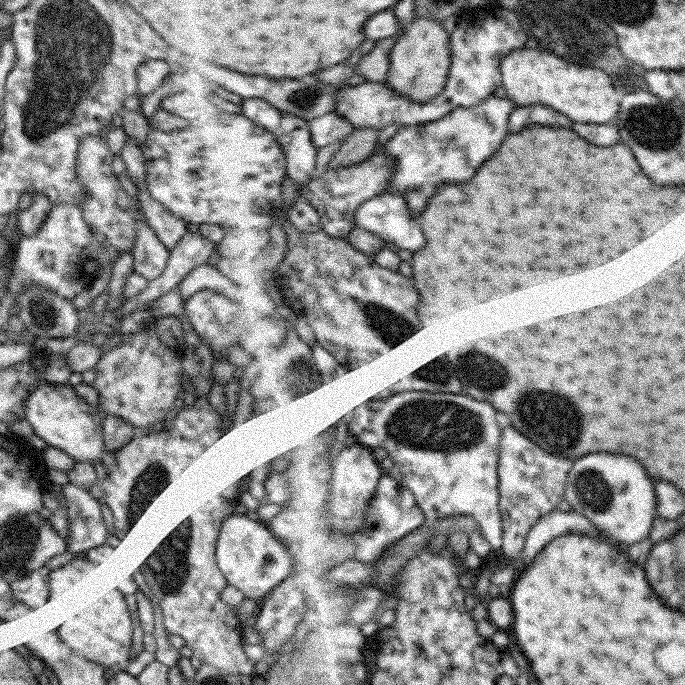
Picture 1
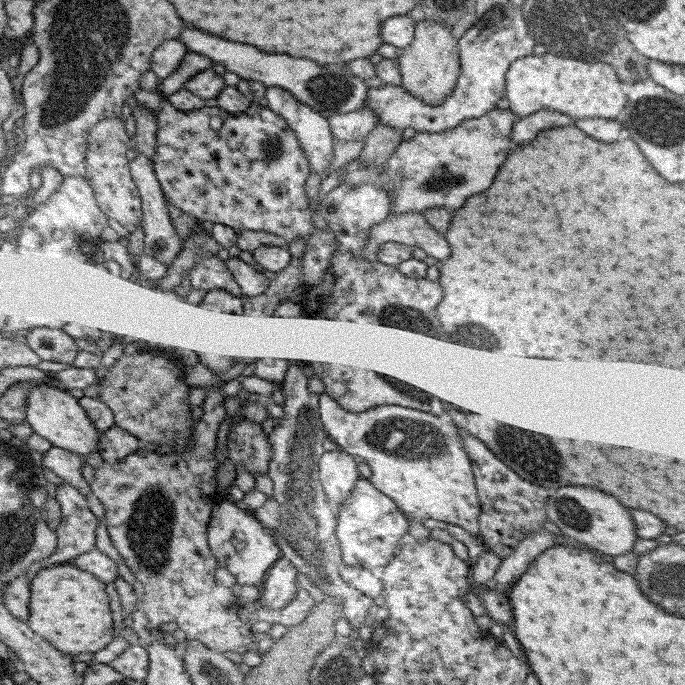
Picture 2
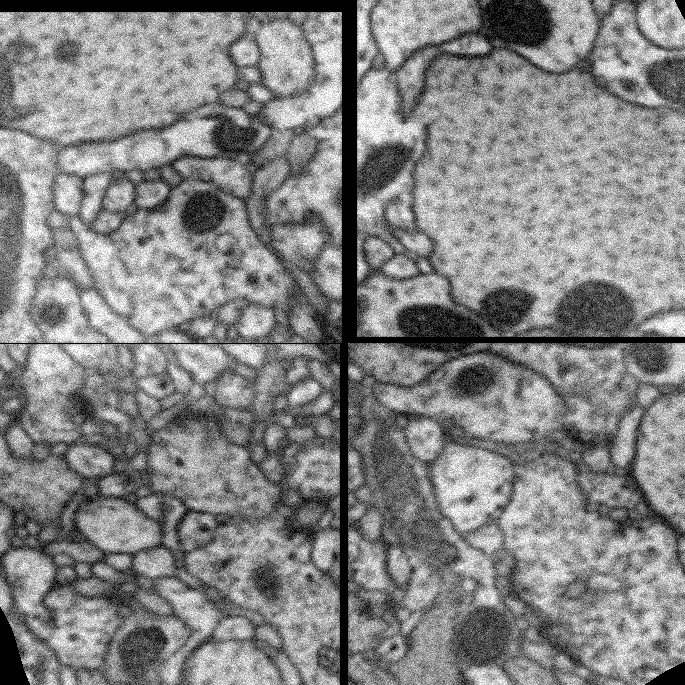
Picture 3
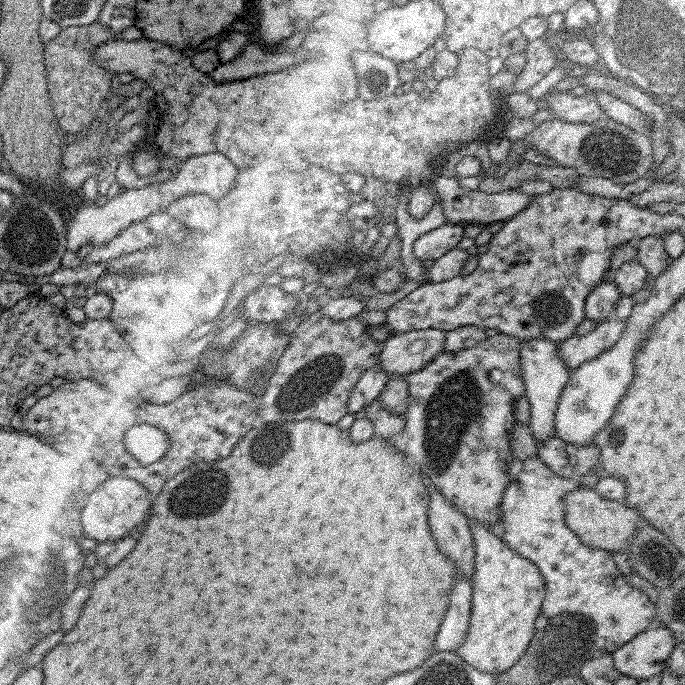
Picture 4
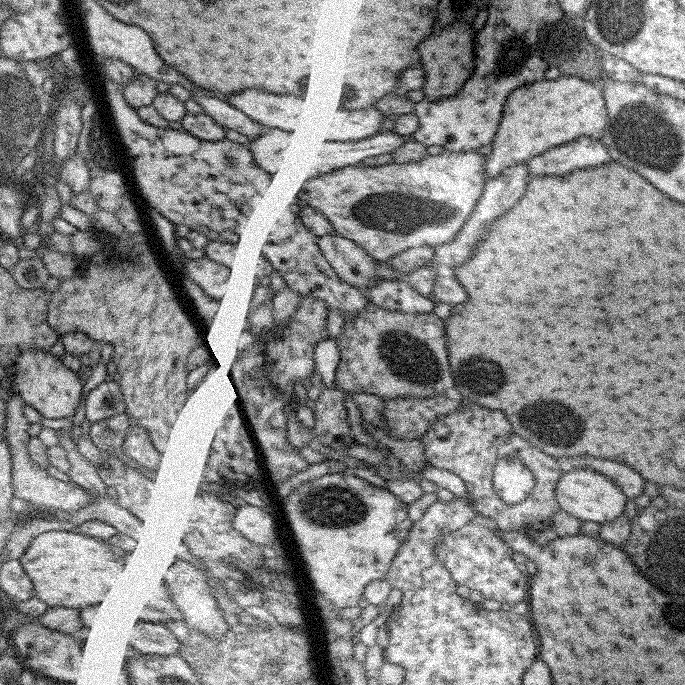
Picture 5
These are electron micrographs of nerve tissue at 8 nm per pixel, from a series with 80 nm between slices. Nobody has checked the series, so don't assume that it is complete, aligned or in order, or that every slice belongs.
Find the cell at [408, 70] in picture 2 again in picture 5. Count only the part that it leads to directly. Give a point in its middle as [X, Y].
[450, 55]

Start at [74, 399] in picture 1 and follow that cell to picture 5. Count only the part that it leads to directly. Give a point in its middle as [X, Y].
[56, 393]

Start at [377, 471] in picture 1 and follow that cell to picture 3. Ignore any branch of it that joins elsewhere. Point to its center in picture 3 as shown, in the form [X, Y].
[429, 440]

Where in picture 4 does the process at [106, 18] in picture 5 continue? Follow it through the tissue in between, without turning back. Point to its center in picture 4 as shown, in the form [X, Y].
[530, 284]

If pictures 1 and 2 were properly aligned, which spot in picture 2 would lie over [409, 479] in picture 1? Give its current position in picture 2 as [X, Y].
[388, 486]

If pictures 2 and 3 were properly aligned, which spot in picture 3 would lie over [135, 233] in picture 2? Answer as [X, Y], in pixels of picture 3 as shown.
[126, 368]

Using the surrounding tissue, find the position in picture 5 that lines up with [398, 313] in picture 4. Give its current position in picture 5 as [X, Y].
[317, 290]

